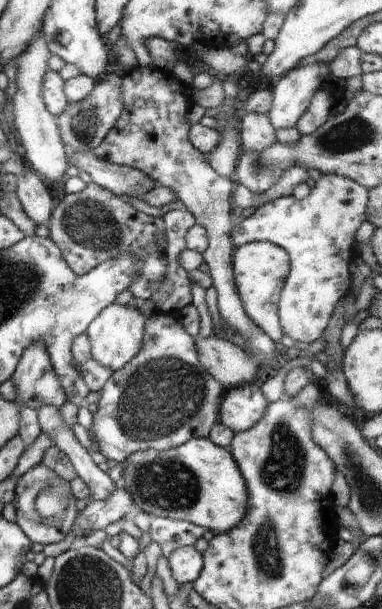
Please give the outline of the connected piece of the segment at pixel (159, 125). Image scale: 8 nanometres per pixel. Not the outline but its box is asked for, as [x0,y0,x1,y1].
[93,64,279,368]

